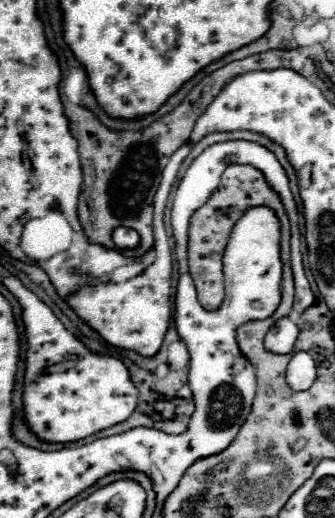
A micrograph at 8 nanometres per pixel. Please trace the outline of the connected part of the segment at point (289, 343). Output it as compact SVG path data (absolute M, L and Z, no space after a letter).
M281 318L275 326L271 326L264 339L264 346L275 354L289 354L297 340L299 328L291 318Z

